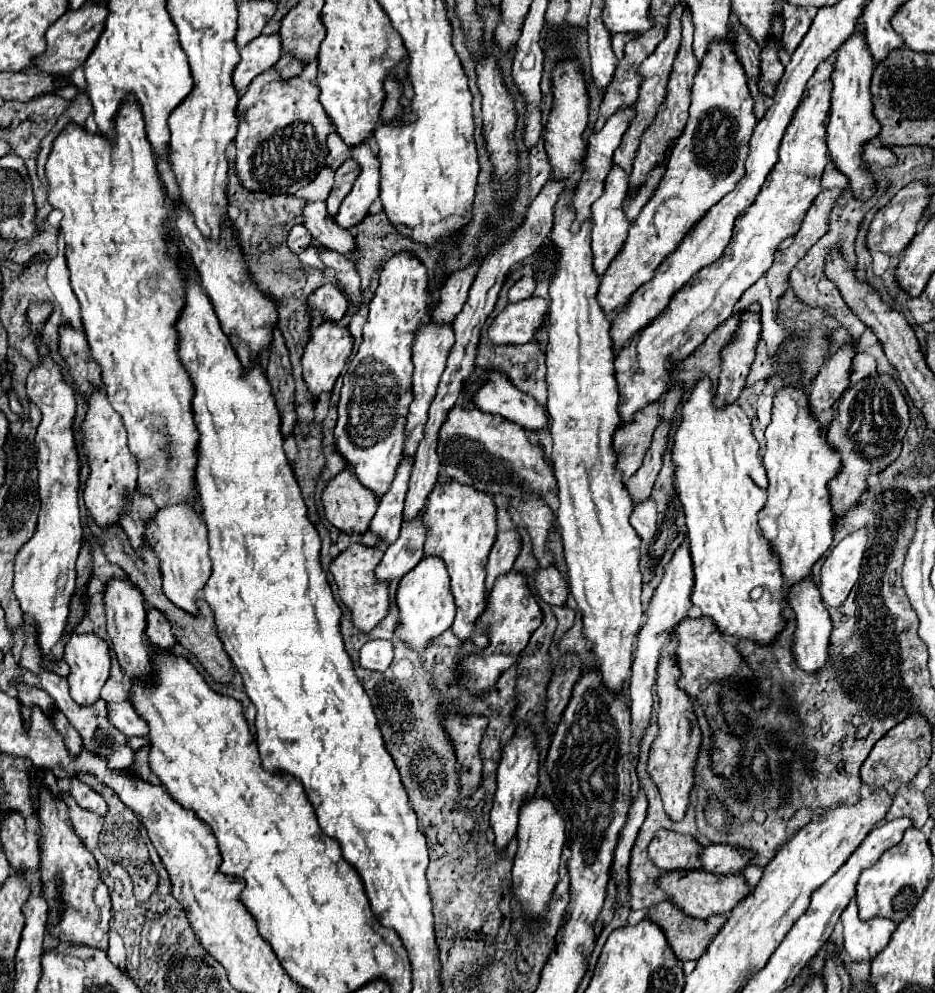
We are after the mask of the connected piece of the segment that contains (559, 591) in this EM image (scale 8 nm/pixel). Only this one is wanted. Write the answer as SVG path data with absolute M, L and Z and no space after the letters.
M538 567L534 573L534 583L538 595L550 605L564 605L568 597L568 587L556 567Z

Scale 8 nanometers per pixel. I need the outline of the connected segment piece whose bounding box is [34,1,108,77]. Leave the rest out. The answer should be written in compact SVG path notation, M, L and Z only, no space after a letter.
M84 3L84 7L76 9L76 11L66 11L56 25L52 25L46 31L46 41L48 41L48 49L46 53L42 53L40 57L36 57L34 67L40 69L42 73L48 75L70 75L74 69L82 67L84 61L88 59L88 55L92 53L92 47L96 45L96 39L100 37L100 31L104 27L104 19L108 15L108 9L104 7L104 3Z

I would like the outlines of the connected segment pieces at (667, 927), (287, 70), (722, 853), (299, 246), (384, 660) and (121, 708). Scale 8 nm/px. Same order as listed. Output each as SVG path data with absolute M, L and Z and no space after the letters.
M662 901L650 907L646 917L664 929L664 935L680 961L698 959L704 953L704 947L710 943L712 935L726 921L724 915L708 917L708 921L688 917L670 901Z
M282 55L280 61L274 65L274 69L282 75L282 79L292 79L292 77L296 77L296 75L302 73L304 65L298 63L296 59L292 59L290 55Z
M708 845L708 847L702 847L698 855L700 855L702 869L714 875L738 873L746 867L748 859L754 857L754 853L740 851L730 845Z
M294 225L290 229L290 233L288 233L288 239L286 239L288 249L292 253L300 253L302 249L306 249L310 245L310 241L312 241L312 235L308 235L308 231L306 231L304 225Z
M386 639L368 641L360 649L360 667L368 671L386 671L392 663L392 643Z
M128 701L106 703L106 709L108 709L110 723L116 729L120 729L126 737L130 737L130 735L146 737L148 735L148 723L140 715L136 715L134 707Z

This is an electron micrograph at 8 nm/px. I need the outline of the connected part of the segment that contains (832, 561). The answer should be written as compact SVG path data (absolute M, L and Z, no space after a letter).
M860 529L842 539L826 557L820 571L820 593L824 603L842 605L858 581L860 565L868 545L868 529Z

